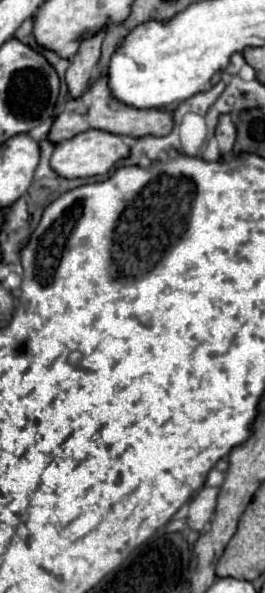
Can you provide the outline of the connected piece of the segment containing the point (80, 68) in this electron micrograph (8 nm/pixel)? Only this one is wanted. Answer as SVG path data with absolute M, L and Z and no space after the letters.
M105 28L99 30L95 36L85 38L79 44L77 54L71 58L71 64L69 64L65 80L67 80L67 86L69 86L69 92L71 92L73 98L81 96L81 92L85 90L85 84L89 82L91 72L93 72L95 64L99 62L103 38L105 38Z

